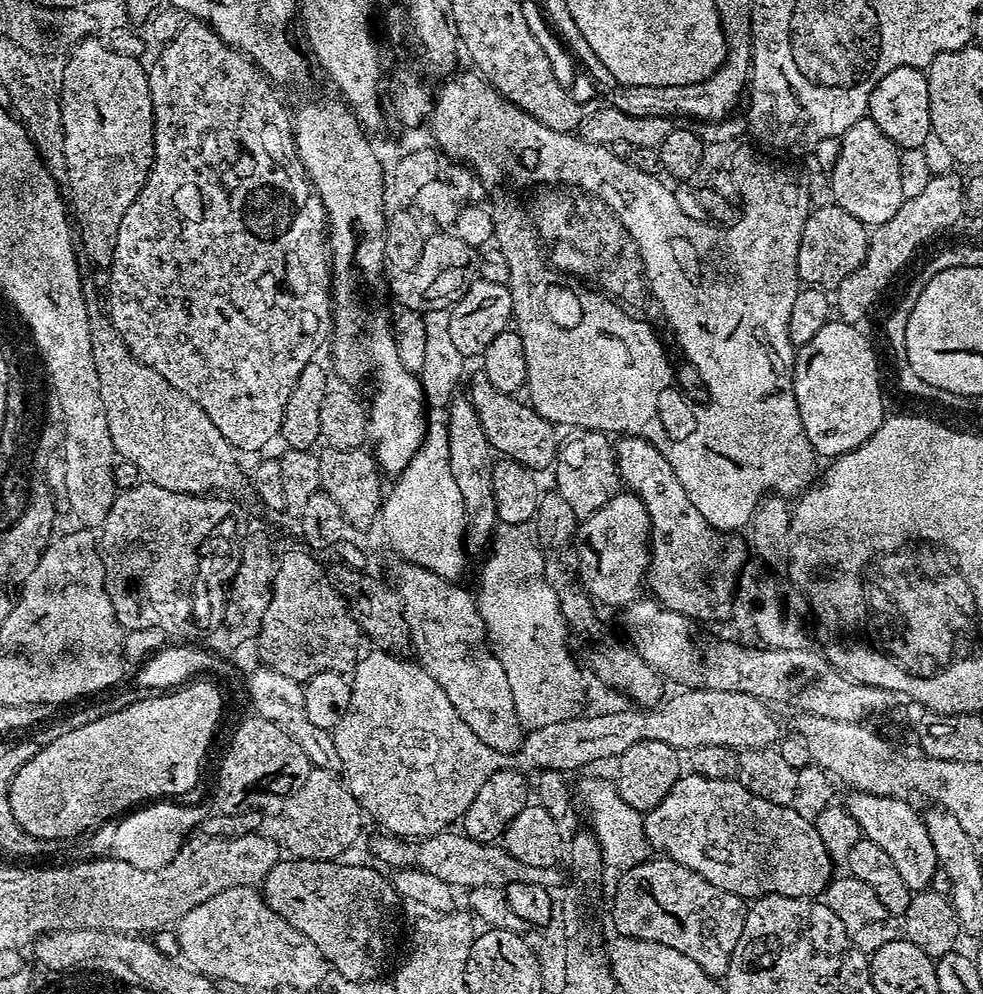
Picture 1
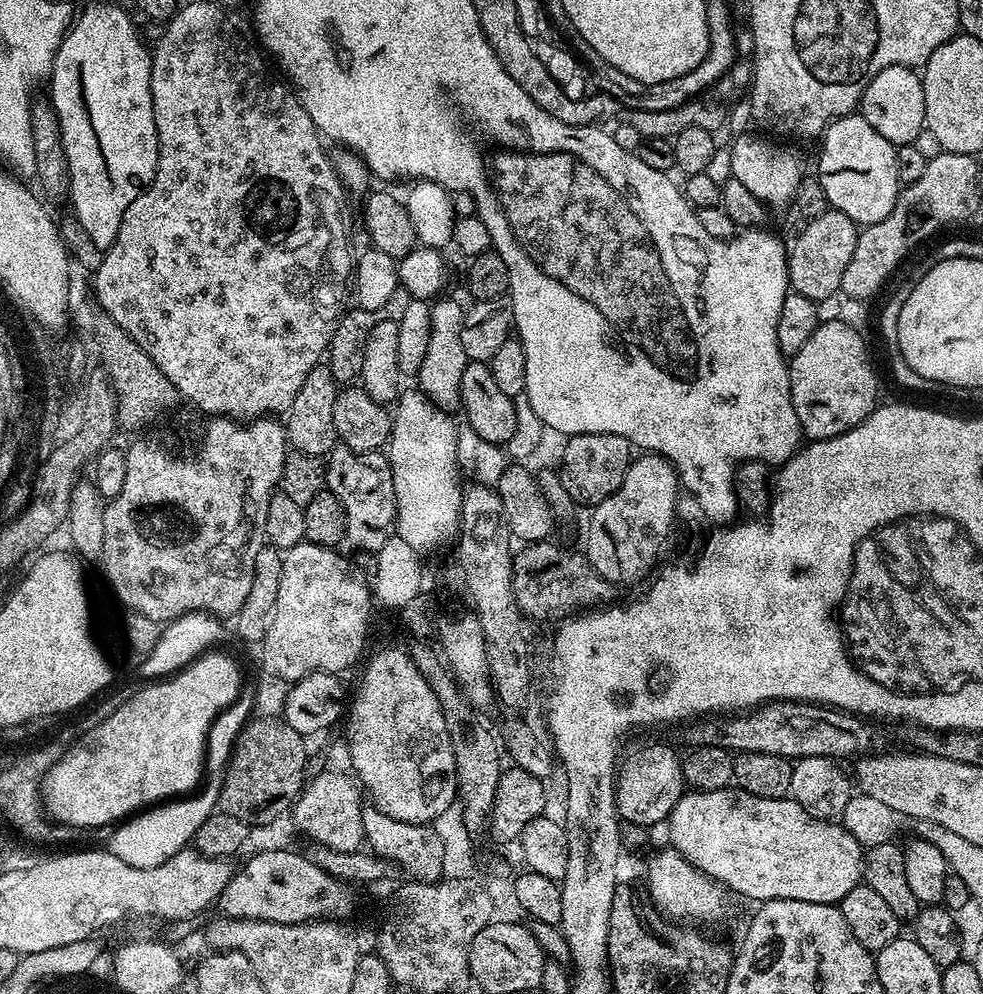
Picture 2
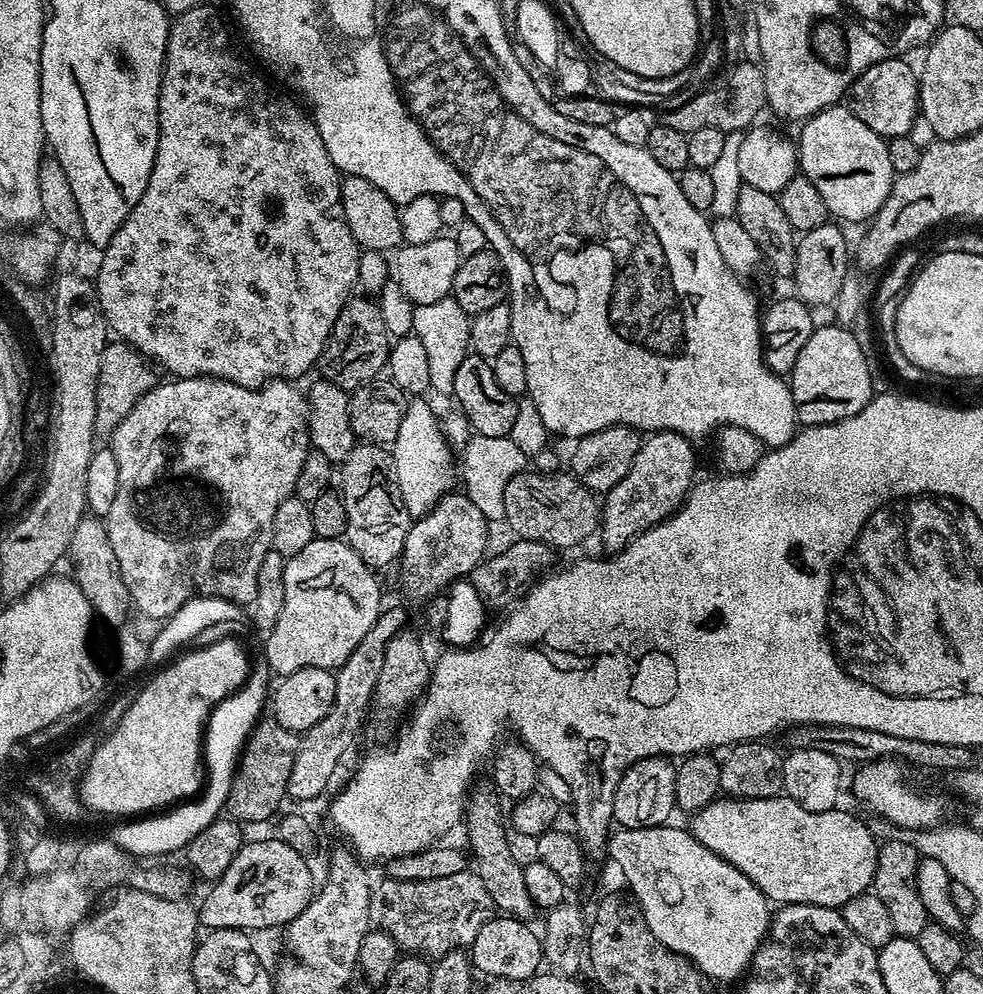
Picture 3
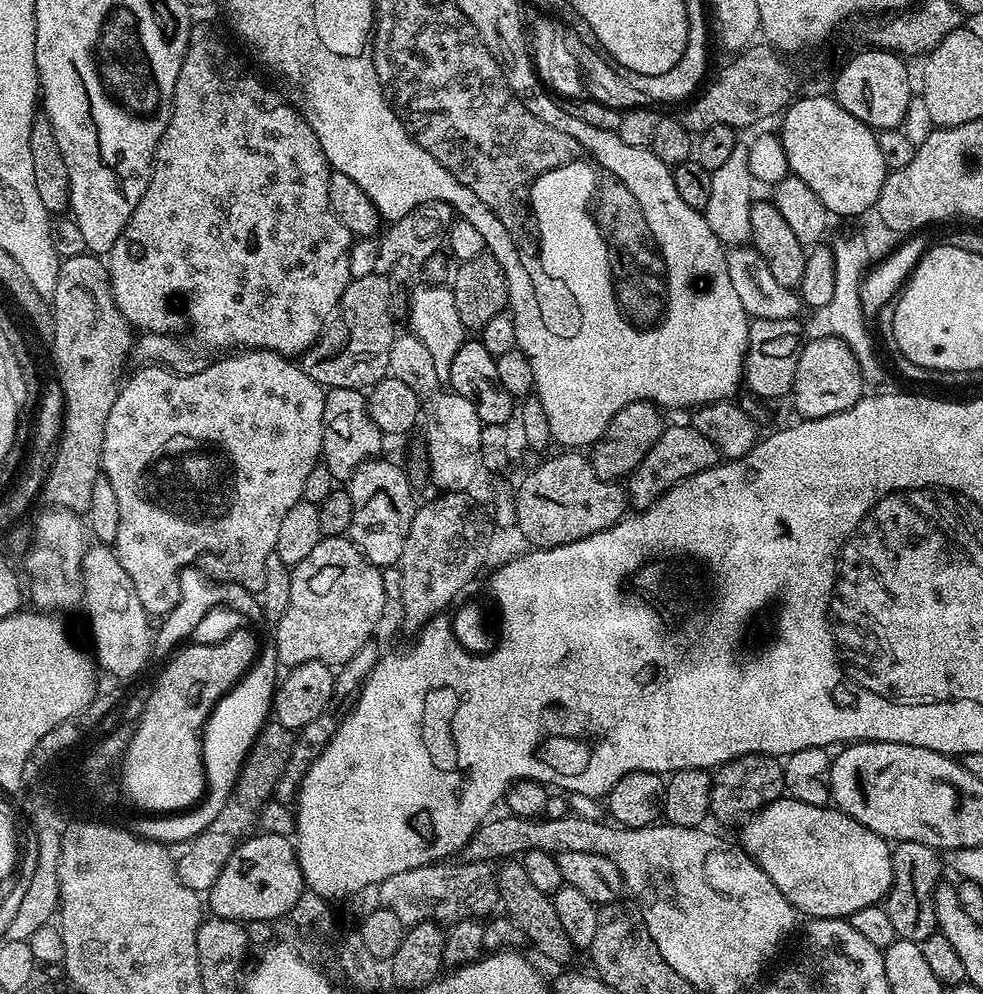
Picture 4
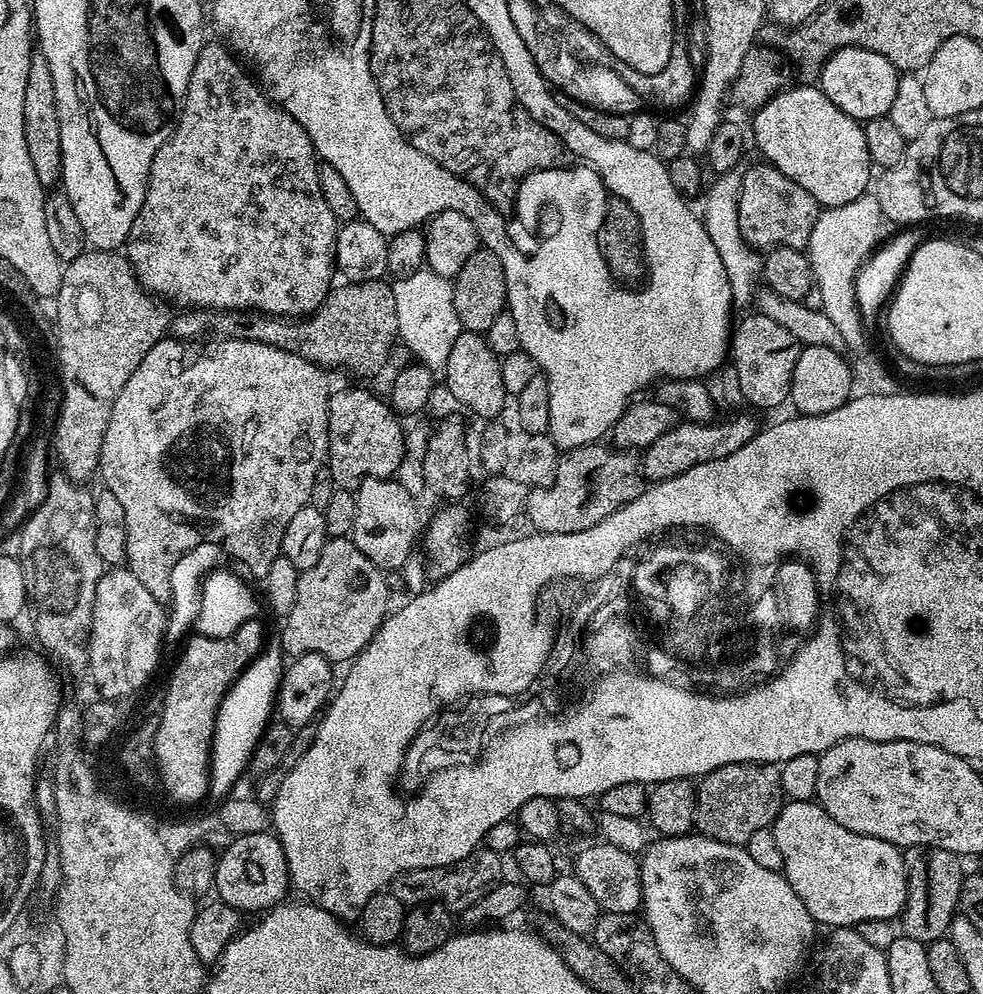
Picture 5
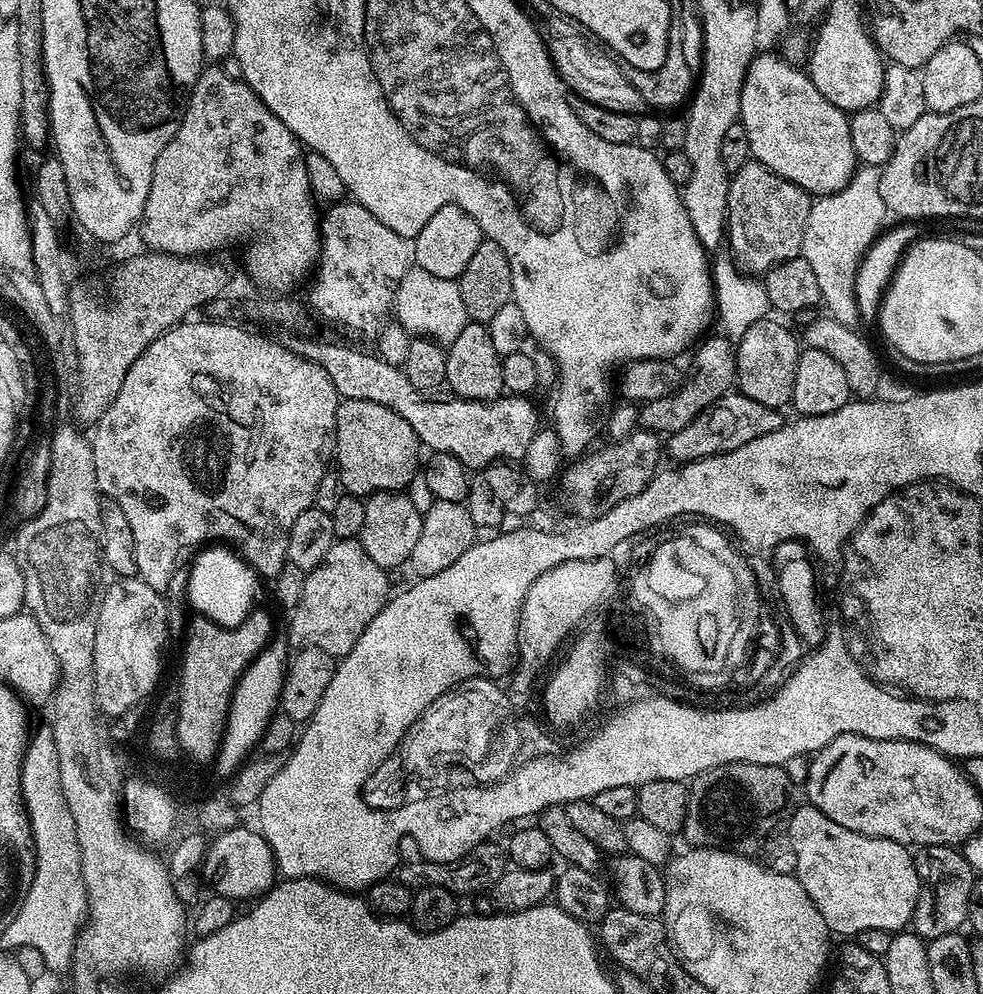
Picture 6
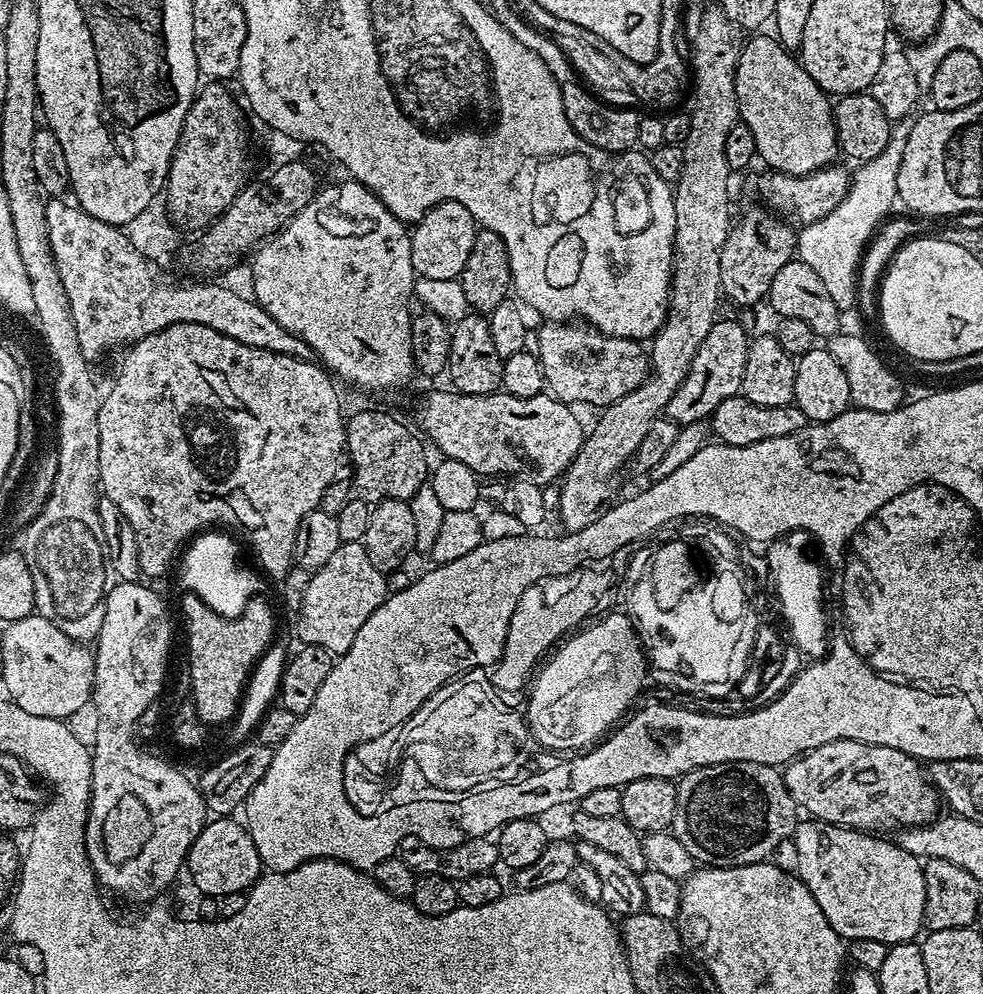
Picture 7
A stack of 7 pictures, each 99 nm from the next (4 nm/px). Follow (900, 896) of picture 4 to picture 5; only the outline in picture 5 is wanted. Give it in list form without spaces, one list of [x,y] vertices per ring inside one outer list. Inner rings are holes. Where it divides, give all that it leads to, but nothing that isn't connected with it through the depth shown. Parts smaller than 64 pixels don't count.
[[[919,844],[903,849],[903,853],[906,866],[906,902],[904,911],[898,917],[898,924],[903,935],[927,946],[947,937],[948,927],[958,914],[960,891],[966,872],[965,869],[960,869],[961,857],[950,850]]]

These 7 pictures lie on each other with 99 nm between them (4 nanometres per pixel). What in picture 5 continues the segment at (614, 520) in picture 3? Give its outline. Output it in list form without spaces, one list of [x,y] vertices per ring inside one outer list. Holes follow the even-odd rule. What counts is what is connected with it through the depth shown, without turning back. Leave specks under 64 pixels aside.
[[[736,416],[732,424],[693,424],[677,423],[662,438],[657,438],[651,446],[643,449],[642,471],[649,481],[669,480],[702,462],[714,462],[718,458],[726,458],[737,452],[746,442],[756,437],[758,425],[752,416]]]

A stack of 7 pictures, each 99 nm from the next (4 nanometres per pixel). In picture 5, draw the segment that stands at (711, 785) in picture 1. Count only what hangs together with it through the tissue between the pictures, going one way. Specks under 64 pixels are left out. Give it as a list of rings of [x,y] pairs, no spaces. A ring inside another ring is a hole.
[[[788,800],[772,823],[770,835],[784,863],[782,875],[790,882],[790,886],[794,886],[794,894],[802,898],[802,906],[810,910],[817,925],[829,924],[827,927],[832,930],[855,928],[862,922],[874,922],[874,918],[895,921],[904,911],[906,866],[904,853],[895,844],[846,830],[842,822],[834,822],[823,806],[812,800]]]

